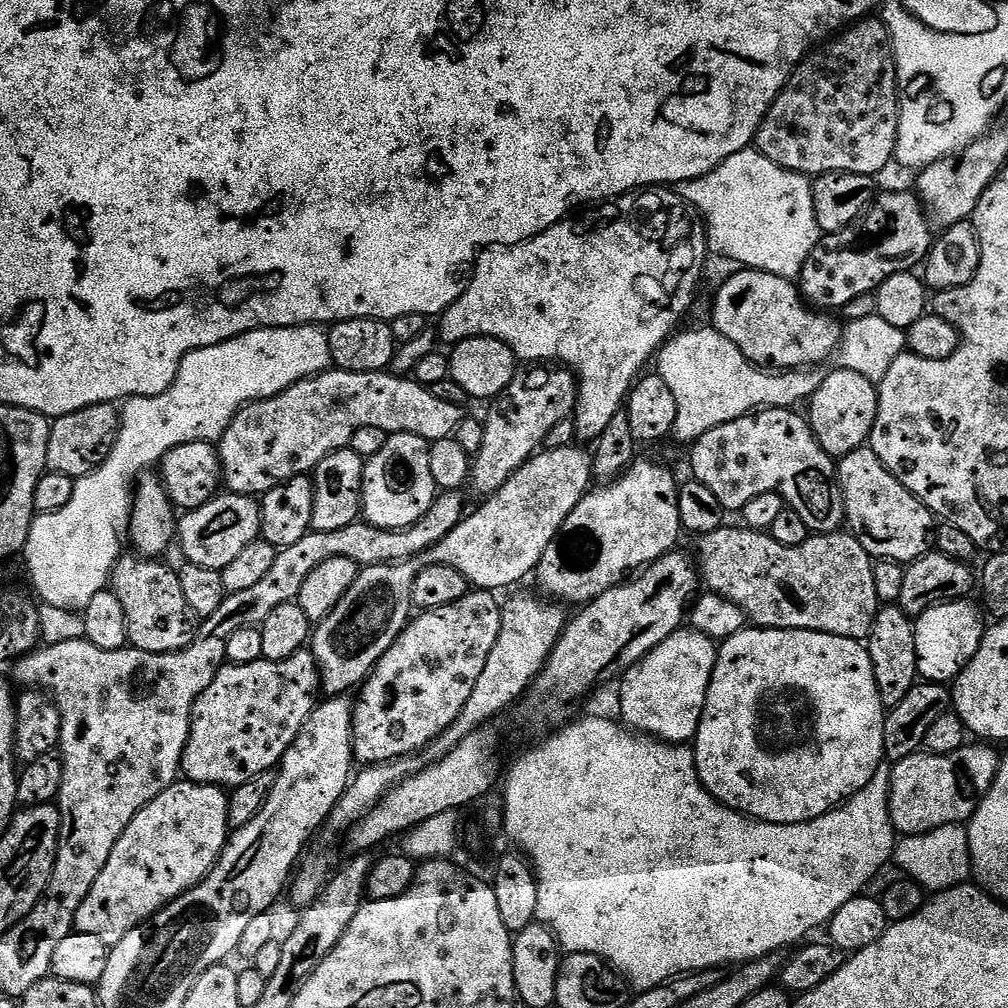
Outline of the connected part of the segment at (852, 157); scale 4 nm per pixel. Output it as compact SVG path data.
M865 18L853 23L801 60L788 79L788 85L780 91L771 110L760 123L754 144L763 156L770 158L770 162L791 172L802 172L809 178L827 172L849 172L875 177L876 172L882 171L888 163L893 163L899 121L900 97L892 36L883 19Z

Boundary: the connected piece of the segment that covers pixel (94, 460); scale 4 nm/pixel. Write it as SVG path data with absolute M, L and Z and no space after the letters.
M115 403L91 404L77 412L55 417L51 421L48 430L48 449L46 450L46 458L48 459L47 471L61 472L73 478L90 474L90 470L97 468L112 453L112 447L116 441L116 435L119 429L120 412Z

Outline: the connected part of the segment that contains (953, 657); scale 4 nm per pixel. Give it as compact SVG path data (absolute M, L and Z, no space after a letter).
M967 599L949 600L934 604L921 612L914 620L914 650L916 671L925 681L947 685L955 681L960 671L974 658L986 631L986 623L980 617L981 609L967 604Z

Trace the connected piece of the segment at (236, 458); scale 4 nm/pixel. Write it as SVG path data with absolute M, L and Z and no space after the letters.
M329 370L319 376L310 376L291 384L279 396L268 400L254 400L237 412L232 424L218 441L218 455L223 483L227 491L241 496L259 497L269 492L277 482L292 480L296 476L311 473L322 458L339 448L353 443L352 435L359 428L377 428L383 434L405 432L420 436L429 442L447 440L460 424L461 405L451 404L432 393L431 387L416 383L404 374L382 372L342 372Z

